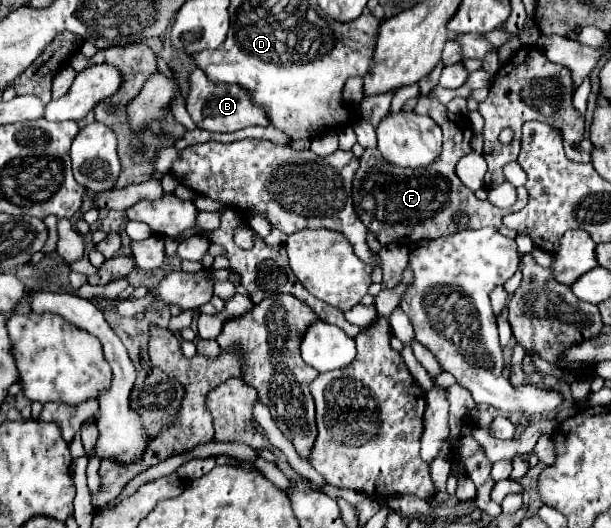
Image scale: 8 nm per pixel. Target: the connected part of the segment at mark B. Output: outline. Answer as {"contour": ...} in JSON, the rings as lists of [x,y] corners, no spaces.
{"contour":[[[194,69],[190,73],[190,93],[186,99],[186,107],[188,113],[192,115],[192,121],[196,123],[196,127],[200,129],[208,129],[208,131],[220,131],[220,133],[232,133],[250,125],[270,125],[270,119],[266,117],[266,111],[256,107],[250,93],[240,87],[240,85],[224,85],[224,83],[214,83],[206,77],[206,73],[202,69]]]}

